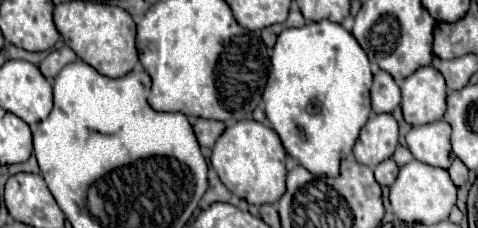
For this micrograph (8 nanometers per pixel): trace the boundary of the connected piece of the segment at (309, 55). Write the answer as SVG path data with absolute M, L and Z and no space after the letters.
M319 20L307 22L301 28L287 28L279 34L273 56L271 74L263 90L265 114L271 128L279 134L289 156L297 158L301 166L309 168L313 174L337 176L339 162L345 158L359 136L365 120L371 116L371 64L365 50L341 24Z

